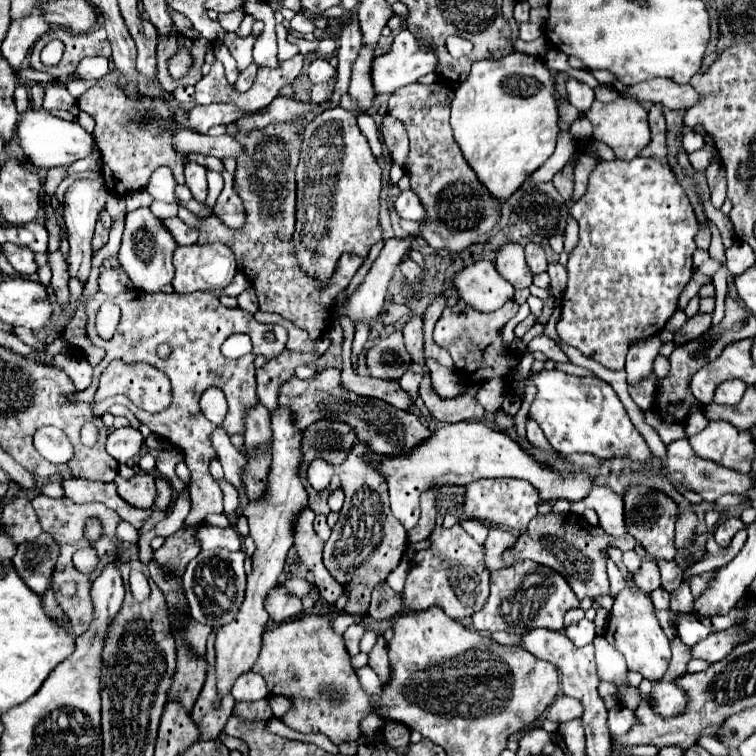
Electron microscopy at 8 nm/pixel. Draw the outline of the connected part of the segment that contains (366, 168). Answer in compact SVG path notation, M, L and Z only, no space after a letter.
M340 106L326 110L314 122L310 122L304 130L304 142L300 152L300 164L296 168L296 232L294 232L294 248L300 268L320 280L332 276L336 260L340 254L350 252L366 258L370 248L382 240L382 230L378 226L378 208L380 208L380 168L372 150L368 146L366 136L360 132L356 114L344 110Z

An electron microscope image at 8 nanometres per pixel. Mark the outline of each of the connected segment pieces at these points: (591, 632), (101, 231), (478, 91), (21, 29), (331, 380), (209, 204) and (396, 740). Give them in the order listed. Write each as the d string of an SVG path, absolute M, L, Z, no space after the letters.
M582 618L582 620L576 622L576 624L566 626L564 632L566 632L566 636L568 636L576 646L586 646L586 644L590 644L590 642L594 640L594 636L596 636L594 622L590 622L590 620L586 620L586 618Z
M98 222L96 232L94 232L94 242L92 242L92 254L98 252L106 242L108 242L108 230L102 226L102 222Z
M514 52L500 60L474 62L470 76L456 88L450 126L464 160L480 184L492 198L500 202L508 200L552 156L560 132L554 78L544 66L544 60Z
M36 4L36 8L22 20L12 20L8 36L2 44L4 58L12 64L12 68L18 68L22 60L26 58L28 50L34 46L34 42L44 36L50 30L50 24L44 18L42 8Z
M324 368L316 372L312 380L298 380L290 378L284 382L278 394L278 406L292 410L292 422L298 430L304 430L308 424L320 418L340 418L342 422L352 424L358 434L358 440L368 442L372 450L380 456L400 456L412 452L418 444L432 436L430 428L412 412L398 410L380 402L376 398L360 398L348 390L340 390L340 370L338 368Z
M208 170L206 175L208 181L208 196L204 204L207 209L196 214L200 218L207 218L213 212L215 202L224 186L224 181L220 173Z
M386 722L384 724L384 738L388 746L408 746L410 744L410 730L398 722Z

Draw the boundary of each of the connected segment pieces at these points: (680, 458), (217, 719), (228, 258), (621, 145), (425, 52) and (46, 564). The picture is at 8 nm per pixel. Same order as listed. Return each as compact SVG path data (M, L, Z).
M676 440L668 446L668 458L666 458L666 468L662 470L664 478L672 478L680 484L684 484L686 488L694 490L696 494L702 496L704 502L716 502L722 494L746 494L752 484L754 484L754 474L748 472L748 474L742 474L742 472L736 472L736 470L730 470L726 466L720 466L716 462L710 462L710 460L704 460L700 456L696 456L696 452L692 450L692 446L688 444L688 440Z
M212 632L208 636L208 650L206 650L206 658L208 658L208 678L206 678L206 684L190 712L190 718L192 722L198 726L200 730L200 740L202 742L208 742L208 740L216 740L220 736L220 732L224 730L224 724L226 720L230 718L232 714L232 708L234 708L234 698L228 694L222 698L220 702L220 708L214 708L212 702L216 700L216 678L214 678L214 638L216 634Z
M216 242L216 244L192 244L192 246L178 246L174 254L174 266L176 266L176 292L188 294L188 292L216 292L220 294L234 278L236 274L236 258L234 252Z
M618 96L614 102L608 102L608 104L594 100L594 104L586 110L586 118L594 126L594 136L592 138L598 140L598 142L608 144L616 152L616 158L632 160L650 142L648 112L644 110L644 106L640 102L636 102L632 98Z
M406 28L400 30L396 34L396 42L392 44L392 50L380 58L376 58L374 66L372 66L372 82L374 82L374 90L376 94L392 94L394 90L398 90L400 86L412 84L416 82L420 76L434 72L438 64L438 56L434 52L434 46L428 44L426 40L416 38L412 32L408 32Z
M42 532L38 538L18 544L18 552L12 562L22 580L32 590L36 590L36 594L44 594L52 584L52 572L58 554L60 546L52 538L52 534Z

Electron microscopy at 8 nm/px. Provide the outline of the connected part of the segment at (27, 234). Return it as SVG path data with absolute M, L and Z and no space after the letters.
M30 222L24 224L24 244L34 252L46 252L48 250L48 230L42 222Z

